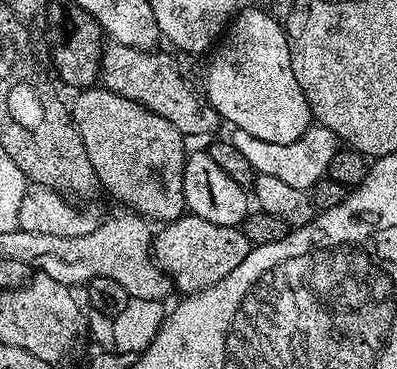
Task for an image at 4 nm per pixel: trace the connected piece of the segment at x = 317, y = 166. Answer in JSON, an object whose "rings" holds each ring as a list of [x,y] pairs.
{"rings":[[[310,125],[309,131],[299,140],[291,140],[291,144],[267,144],[267,140],[259,140],[251,136],[251,132],[243,132],[234,129],[231,134],[231,140],[239,152],[243,152],[247,164],[257,174],[266,174],[267,176],[276,176],[278,180],[284,180],[291,184],[291,188],[312,191],[313,187],[326,177],[331,164],[331,156],[339,148],[339,139],[335,132],[331,132],[326,126]]]}

